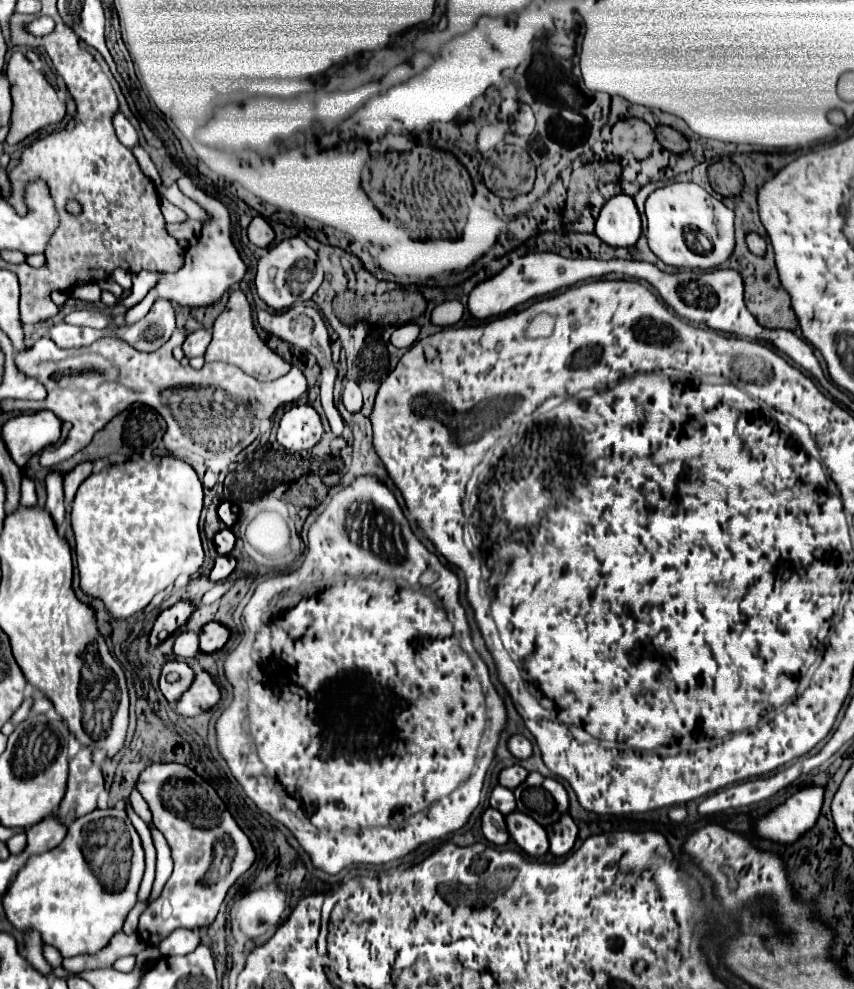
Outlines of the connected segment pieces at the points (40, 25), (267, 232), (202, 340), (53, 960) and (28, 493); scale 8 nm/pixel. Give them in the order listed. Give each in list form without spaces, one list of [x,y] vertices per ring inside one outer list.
[[[40,16],[26,26],[26,30],[35,36],[44,36],[53,31],[55,23],[51,17]]]
[[[256,216],[248,226],[248,240],[260,248],[268,248],[274,240],[274,230],[262,216]]]
[[[200,328],[198,332],[192,332],[192,334],[184,340],[184,344],[182,344],[184,356],[186,356],[186,358],[204,356],[208,344],[210,344],[210,332],[208,332],[206,328]]]
[[[42,946],[42,956],[44,956],[44,960],[52,966],[52,968],[56,968],[56,966],[60,966],[62,964],[62,956],[60,956],[60,952],[54,948],[54,946]]]
[[[22,478],[22,500],[20,500],[20,504],[24,506],[24,508],[32,508],[32,506],[36,506],[36,492],[34,492],[34,482],[30,480],[30,478]]]

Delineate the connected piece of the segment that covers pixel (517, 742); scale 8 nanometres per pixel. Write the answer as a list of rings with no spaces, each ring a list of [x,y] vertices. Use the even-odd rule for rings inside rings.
[[[522,734],[512,736],[512,738],[508,740],[508,748],[510,748],[510,752],[512,752],[516,758],[520,758],[520,760],[526,760],[526,758],[532,756],[532,744],[530,744],[530,740],[526,740]]]

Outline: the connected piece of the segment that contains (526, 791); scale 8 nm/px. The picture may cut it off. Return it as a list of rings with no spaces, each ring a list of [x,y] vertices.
[[[530,772],[524,784],[514,790],[518,810],[526,816],[532,816],[538,824],[550,826],[568,812],[568,792],[554,780],[544,778],[538,772]]]

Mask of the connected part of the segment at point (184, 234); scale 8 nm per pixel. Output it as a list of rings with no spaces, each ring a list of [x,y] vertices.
[[[188,220],[188,222],[177,224],[166,224],[166,232],[170,232],[170,235],[176,239],[190,240],[193,237],[199,236],[201,229],[201,223],[196,220]]]

